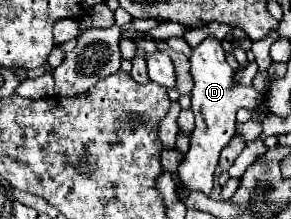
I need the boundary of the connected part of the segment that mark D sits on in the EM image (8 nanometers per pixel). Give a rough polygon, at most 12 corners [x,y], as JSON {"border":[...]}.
{"border":[[218,39],[192,49],[196,127],[178,167],[184,193],[210,195],[236,111],[264,97],[234,79]]}

